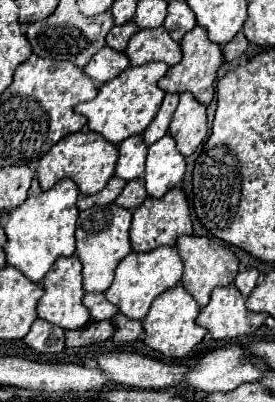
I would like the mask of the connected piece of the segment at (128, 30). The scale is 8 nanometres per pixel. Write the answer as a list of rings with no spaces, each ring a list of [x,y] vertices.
[[[127,22],[127,24],[121,24],[121,26],[113,26],[111,32],[107,34],[107,46],[111,48],[117,48],[119,52],[123,52],[127,48],[127,42],[129,38],[137,32],[137,24],[135,22]]]

